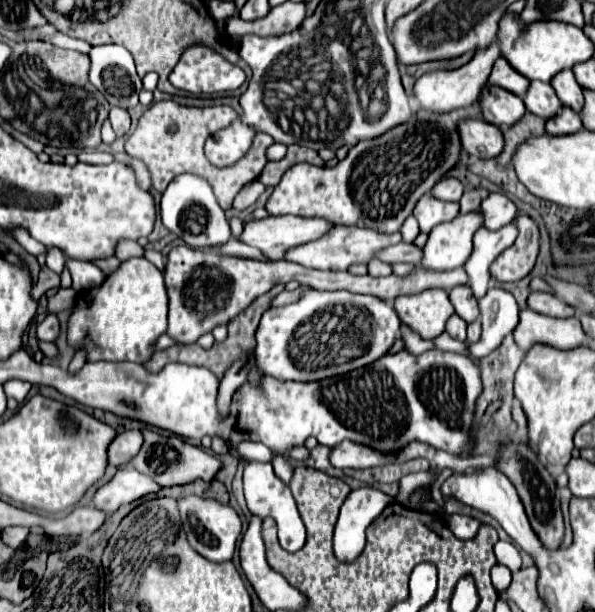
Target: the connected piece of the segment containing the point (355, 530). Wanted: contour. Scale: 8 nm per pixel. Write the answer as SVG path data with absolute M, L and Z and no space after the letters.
M367 486L357 488L347 496L333 534L333 554L339 562L353 562L363 552L367 526L391 502L391 496Z

